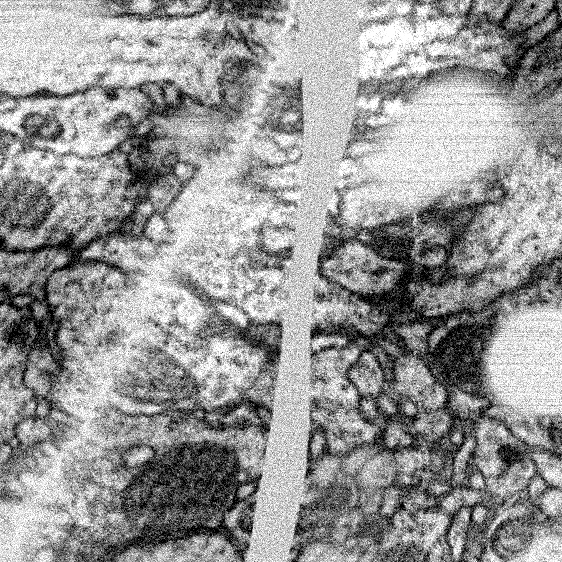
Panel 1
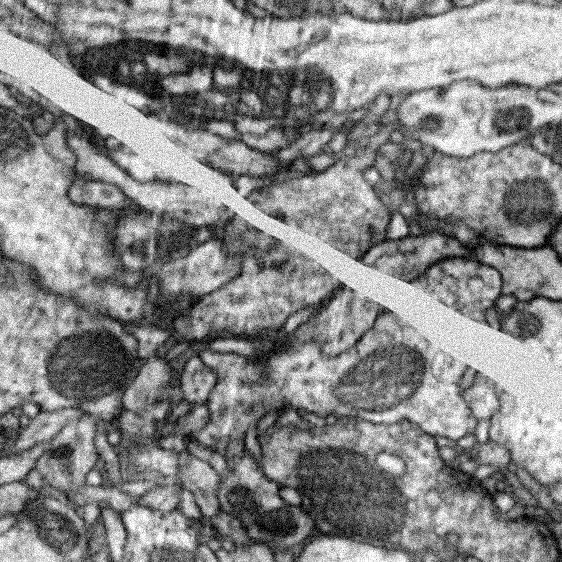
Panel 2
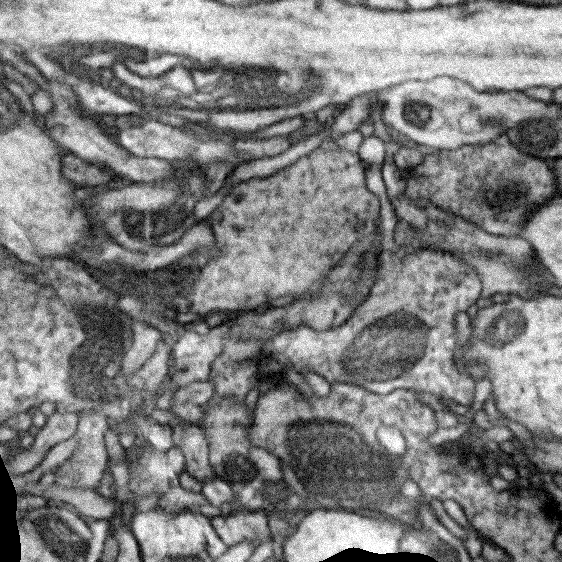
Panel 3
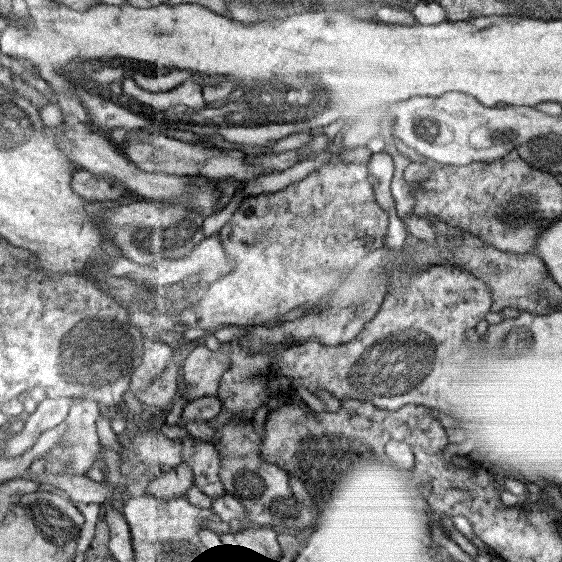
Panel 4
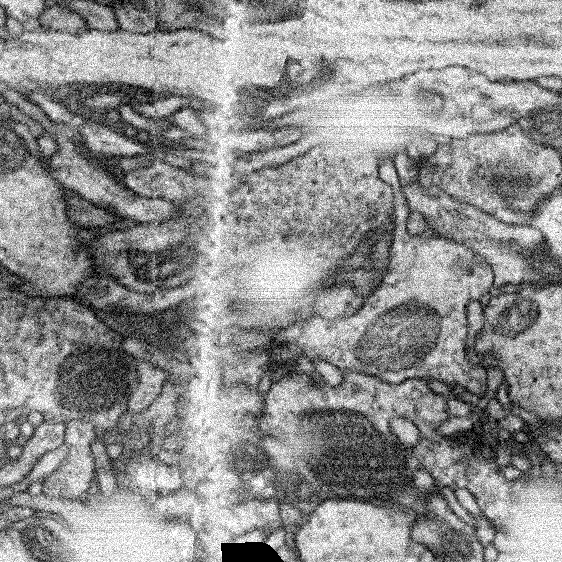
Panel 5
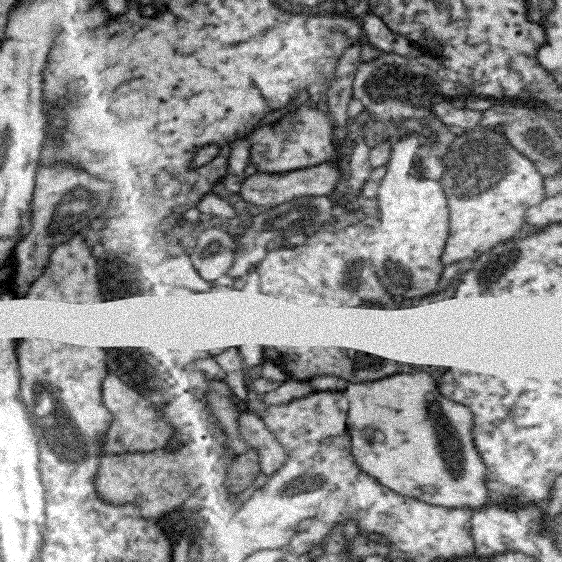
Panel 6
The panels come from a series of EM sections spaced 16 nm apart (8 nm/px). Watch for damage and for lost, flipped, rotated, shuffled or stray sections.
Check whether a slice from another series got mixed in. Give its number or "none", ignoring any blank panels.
6

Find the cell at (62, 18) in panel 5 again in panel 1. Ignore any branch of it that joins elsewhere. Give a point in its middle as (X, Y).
(494, 2)

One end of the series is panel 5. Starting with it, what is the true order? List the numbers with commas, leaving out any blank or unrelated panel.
5, 3, 4, 2, 1

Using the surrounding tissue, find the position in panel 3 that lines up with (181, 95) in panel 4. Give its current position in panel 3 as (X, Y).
(172, 80)

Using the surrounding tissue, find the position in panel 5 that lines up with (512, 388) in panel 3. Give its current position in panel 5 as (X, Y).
(524, 377)

